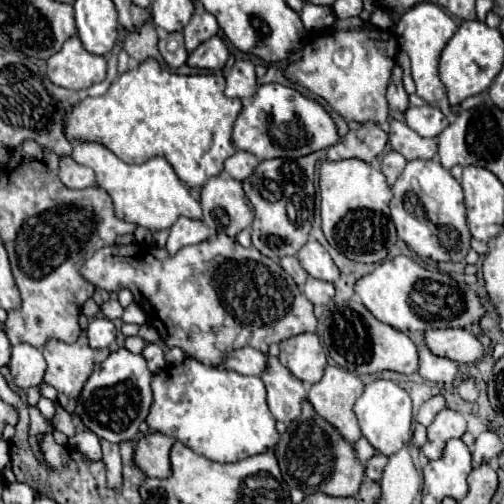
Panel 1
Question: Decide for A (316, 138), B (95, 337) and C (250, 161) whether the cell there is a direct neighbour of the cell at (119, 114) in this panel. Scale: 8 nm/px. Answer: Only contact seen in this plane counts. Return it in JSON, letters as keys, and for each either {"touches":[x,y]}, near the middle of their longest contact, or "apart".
{"A":{"touches":[238,116]},"B":"apart","C":{"touches":[225,159]}}

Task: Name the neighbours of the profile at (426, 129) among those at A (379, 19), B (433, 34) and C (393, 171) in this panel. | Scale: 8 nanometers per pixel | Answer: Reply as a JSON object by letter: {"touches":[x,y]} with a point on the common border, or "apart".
{"A":"apart","B":{"touches":[435,106]},"C":"apart"}

